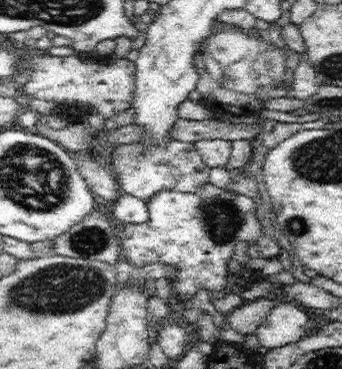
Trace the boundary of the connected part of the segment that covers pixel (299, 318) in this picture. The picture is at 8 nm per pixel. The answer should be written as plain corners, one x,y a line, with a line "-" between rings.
289,302
278,304
270,311
255,333
262,350
296,343
308,335
310,316
307,310

